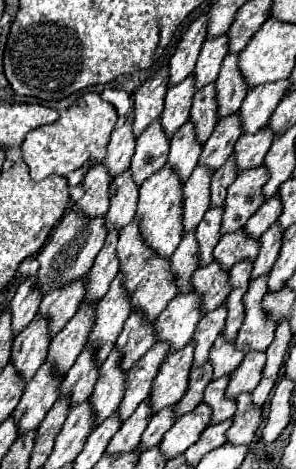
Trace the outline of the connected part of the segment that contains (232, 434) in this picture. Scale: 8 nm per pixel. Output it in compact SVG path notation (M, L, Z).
M241 393L237 397L237 413L233 425L227 431L227 441L249 445L263 421L263 409L251 401L251 393Z

